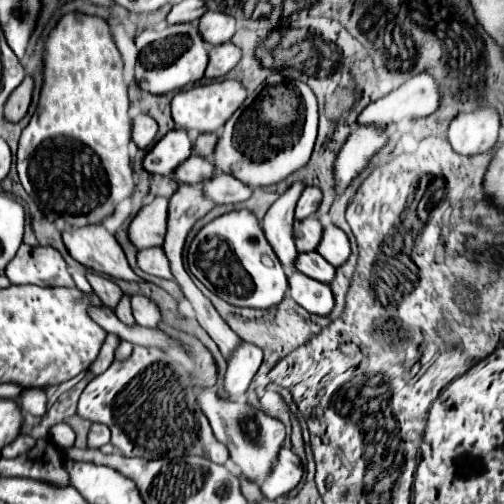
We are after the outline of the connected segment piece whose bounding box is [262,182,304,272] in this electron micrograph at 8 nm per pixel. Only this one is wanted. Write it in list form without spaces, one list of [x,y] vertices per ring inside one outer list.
[[[292,184],[266,212],[262,220],[262,230],[266,234],[266,240],[274,248],[274,254],[278,256],[280,264],[288,272],[296,272],[296,244],[292,236],[292,222],[294,222],[294,200],[298,200],[302,192],[302,184]]]

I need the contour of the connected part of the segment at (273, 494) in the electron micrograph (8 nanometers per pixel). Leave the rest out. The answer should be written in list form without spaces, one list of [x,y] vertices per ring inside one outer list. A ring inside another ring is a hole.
[[[280,448],[276,462],[272,466],[272,472],[268,474],[268,478],[260,484],[260,490],[266,498],[276,500],[278,496],[288,494],[292,488],[296,488],[296,484],[302,478],[302,464],[300,458],[288,450],[288,448]]]

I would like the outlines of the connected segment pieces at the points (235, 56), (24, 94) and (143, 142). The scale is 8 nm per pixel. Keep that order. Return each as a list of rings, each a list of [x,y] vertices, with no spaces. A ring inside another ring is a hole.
[[[226,42],[226,44],[220,44],[220,46],[212,46],[208,56],[210,56],[210,62],[208,62],[208,68],[206,68],[206,78],[214,80],[214,78],[226,76],[240,62],[242,52],[232,42]]]
[[[26,76],[24,82],[10,94],[10,100],[6,104],[4,114],[10,122],[18,122],[26,116],[26,112],[32,104],[32,92],[34,92],[34,78]]]
[[[142,114],[142,116],[136,116],[134,118],[134,128],[132,128],[132,140],[138,148],[148,148],[154,138],[156,138],[156,132],[158,132],[158,124],[154,118]]]

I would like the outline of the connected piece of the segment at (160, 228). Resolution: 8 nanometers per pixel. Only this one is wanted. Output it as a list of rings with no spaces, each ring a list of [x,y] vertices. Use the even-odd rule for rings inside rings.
[[[158,196],[150,204],[146,204],[132,220],[128,230],[132,244],[138,250],[162,246],[166,236],[166,220],[168,220],[168,200]]]

